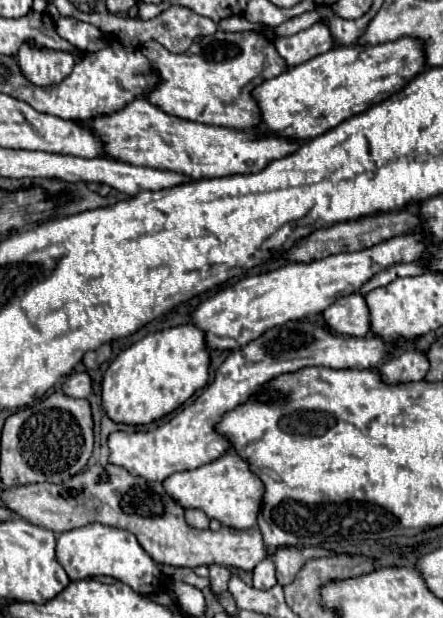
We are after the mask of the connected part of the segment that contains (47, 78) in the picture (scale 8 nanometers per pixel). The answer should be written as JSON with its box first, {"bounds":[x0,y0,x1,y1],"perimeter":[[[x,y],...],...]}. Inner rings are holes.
{"bounds":[18,42,74,86],"perimeter":[[[30,42],[22,44],[18,50],[18,64],[24,76],[38,86],[50,86],[64,80],[74,68],[74,54],[52,50],[52,48],[34,48]]]}

